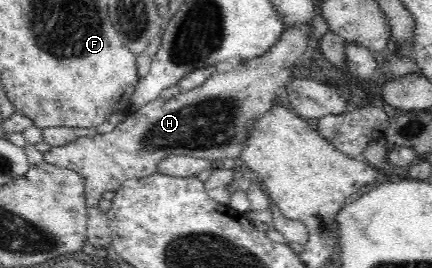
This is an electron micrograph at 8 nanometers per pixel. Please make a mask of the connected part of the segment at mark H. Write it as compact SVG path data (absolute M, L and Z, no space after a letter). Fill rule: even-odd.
M312 22L300 23L284 31L280 41L272 45L264 55L247 59L227 71L214 72L200 86L179 92L174 97L164 100L162 96L148 103L147 106L129 114L110 133L94 136L78 136L66 145L51 146L43 155L43 161L56 167L70 169L78 173L85 180L87 219L87 241L90 245L106 249L111 244L111 229L107 213L100 208L100 199L104 191L115 191L128 179L143 179L145 176L155 175L160 161L172 155L189 155L202 159L209 159L217 164L220 160L240 158L250 135L252 121L260 115L268 113L277 100L276 93L282 85L291 80L292 69L300 56L312 40Z

